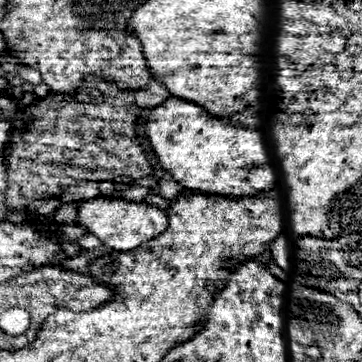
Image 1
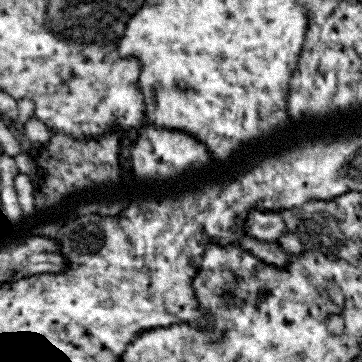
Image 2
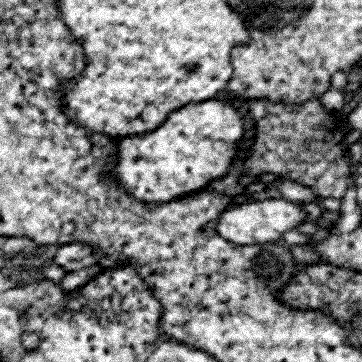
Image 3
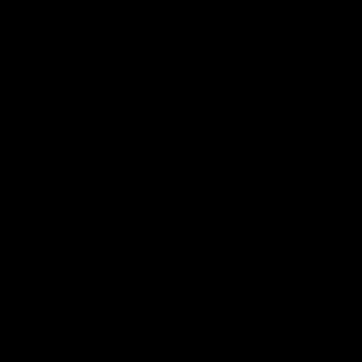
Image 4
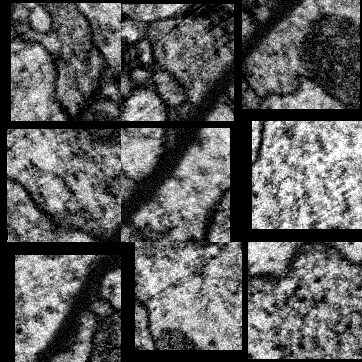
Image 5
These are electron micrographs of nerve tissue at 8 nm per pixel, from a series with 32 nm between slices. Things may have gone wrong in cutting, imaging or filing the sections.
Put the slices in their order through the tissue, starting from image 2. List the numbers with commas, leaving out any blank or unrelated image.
2, 3, 5, 1

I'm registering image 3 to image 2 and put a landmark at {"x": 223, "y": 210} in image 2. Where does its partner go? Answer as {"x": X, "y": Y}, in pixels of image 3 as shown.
{"x": 110, "y": 242}

